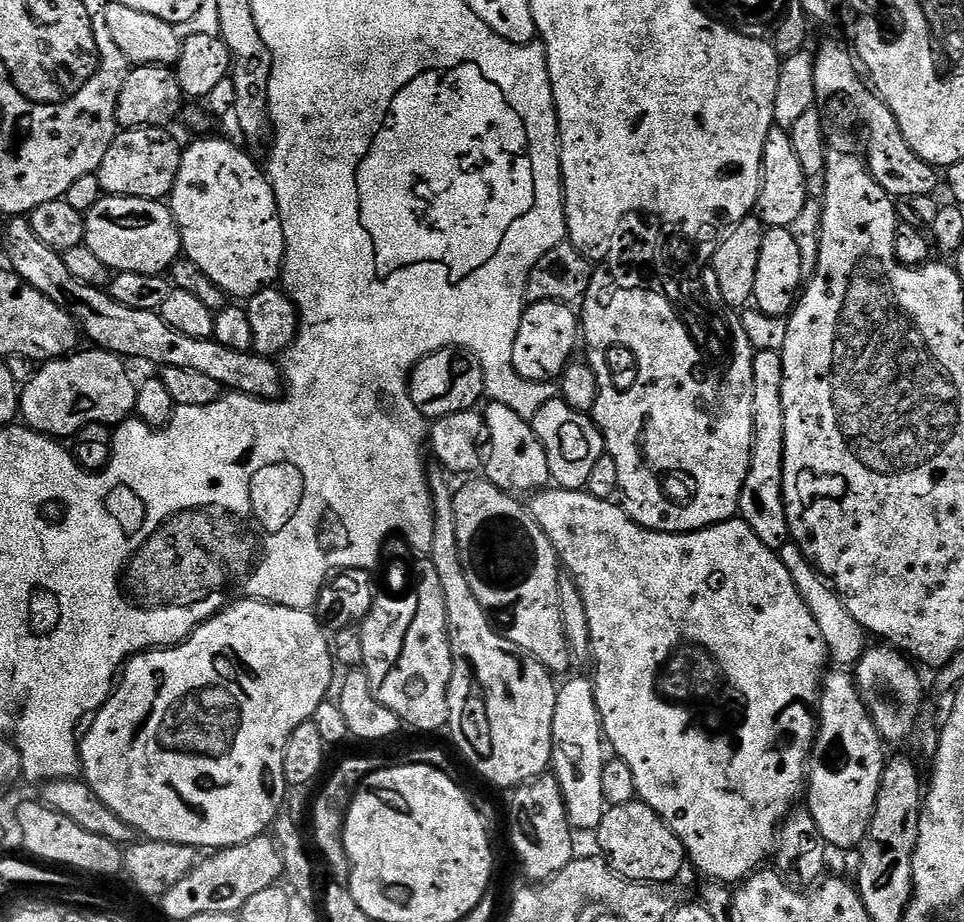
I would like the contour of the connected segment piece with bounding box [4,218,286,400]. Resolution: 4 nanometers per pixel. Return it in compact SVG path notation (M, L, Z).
M12 218L7 223L4 248L8 251L7 263L11 271L34 286L34 290L46 294L46 298L50 298L54 306L62 306L62 310L66 310L66 314L70 314L76 321L81 333L96 343L93 345L97 349L113 352L115 356L129 361L149 360L164 368L178 366L182 370L199 370L214 378L221 389L245 396L257 396L260 400L278 400L285 395L286 381L281 365L275 359L257 356L253 351L226 350L226 346L222 346L214 338L195 340L190 338L190 334L178 334L178 330L169 326L159 312L130 310L130 306L122 306L122 302L115 300L105 289L78 282L78 278L70 274L63 255L50 250L50 246L46 246L46 242L42 242L42 238L34 234L27 219Z

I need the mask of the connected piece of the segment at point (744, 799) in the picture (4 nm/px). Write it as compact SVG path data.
M549 486L531 497L530 511L550 538L563 571L580 587L582 602L586 602L586 618L590 618L592 639L591 659L596 660L594 683L597 708L607 743L615 755L634 774L636 795L663 818L666 826L682 842L687 859L709 881L736 886L761 867L764 859L773 855L781 824L788 819L796 800L805 795L808 758L818 727L817 708L822 681L826 675L824 663L829 663L828 647L814 622L814 614L804 605L790 570L780 561L773 549L767 548L750 530L742 518L724 520L699 532L652 532L628 517L619 503L594 498L586 490L575 492L569 488Z

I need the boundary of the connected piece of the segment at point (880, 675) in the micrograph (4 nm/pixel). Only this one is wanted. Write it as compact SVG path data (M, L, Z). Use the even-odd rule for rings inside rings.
M891 646L880 647L884 648L869 647L860 655L854 665L854 679L881 737L892 745L915 730L924 708L924 684L916 673L917 665L905 653Z

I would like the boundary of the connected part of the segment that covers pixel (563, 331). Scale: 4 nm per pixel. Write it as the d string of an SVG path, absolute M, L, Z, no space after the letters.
M547 300L537 304L528 304L524 317L518 326L518 338L514 338L514 358L512 365L518 374L527 380L539 384L559 381L564 367L573 359L572 351L578 348L578 337L582 332L582 324L572 313L569 305L558 300Z

